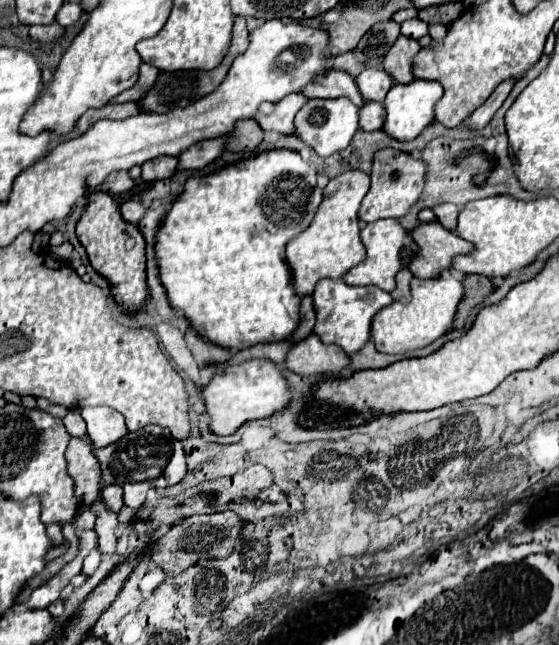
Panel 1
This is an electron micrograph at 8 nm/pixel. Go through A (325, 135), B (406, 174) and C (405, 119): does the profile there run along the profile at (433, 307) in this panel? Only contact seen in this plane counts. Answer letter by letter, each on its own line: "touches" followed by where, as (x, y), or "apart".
A: apart
B: apart
C: apart

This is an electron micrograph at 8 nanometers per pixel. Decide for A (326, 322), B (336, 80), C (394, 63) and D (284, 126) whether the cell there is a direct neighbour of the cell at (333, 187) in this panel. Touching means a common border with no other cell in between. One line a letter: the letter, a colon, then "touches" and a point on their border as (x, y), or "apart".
A: touches (324, 278)
B: apart
C: apart
D: apart

